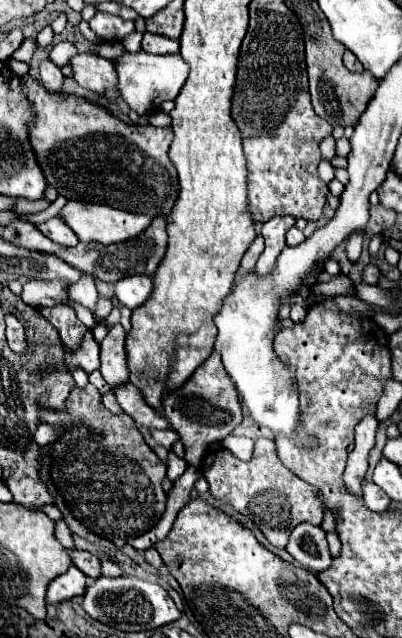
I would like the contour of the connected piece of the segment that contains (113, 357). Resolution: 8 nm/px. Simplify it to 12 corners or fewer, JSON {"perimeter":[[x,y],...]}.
{"perimeter":[[109,327],[101,345],[101,375],[113,387],[129,379],[125,331]]}

